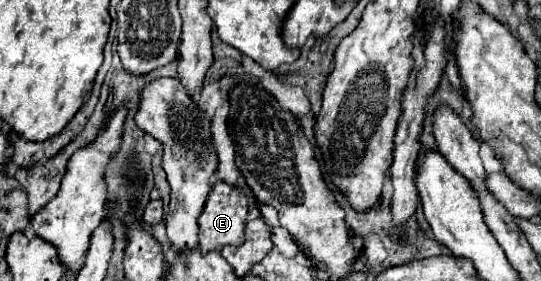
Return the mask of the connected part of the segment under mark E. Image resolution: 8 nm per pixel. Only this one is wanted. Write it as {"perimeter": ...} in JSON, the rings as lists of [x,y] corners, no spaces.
{"perimeter":[[[217,181],[199,217],[199,251],[207,255],[209,251],[221,251],[225,245],[239,247],[243,243],[243,227],[247,221],[247,211],[249,211],[249,201],[243,195],[243,191],[229,187],[223,181]]]}

